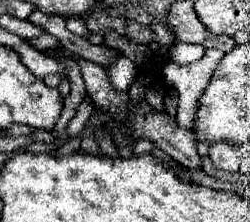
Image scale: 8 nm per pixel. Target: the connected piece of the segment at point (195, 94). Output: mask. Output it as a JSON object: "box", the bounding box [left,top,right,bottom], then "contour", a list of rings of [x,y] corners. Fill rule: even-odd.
{"box":[162,49,224,127],"contour":[[[207,49],[204,57],[190,65],[178,65],[168,61],[162,67],[162,79],[166,85],[172,85],[178,91],[178,115],[176,121],[180,127],[190,127],[194,123],[196,101],[202,95],[204,87],[210,81],[212,71],[216,69],[218,61],[224,57],[224,52],[219,49]]]}

